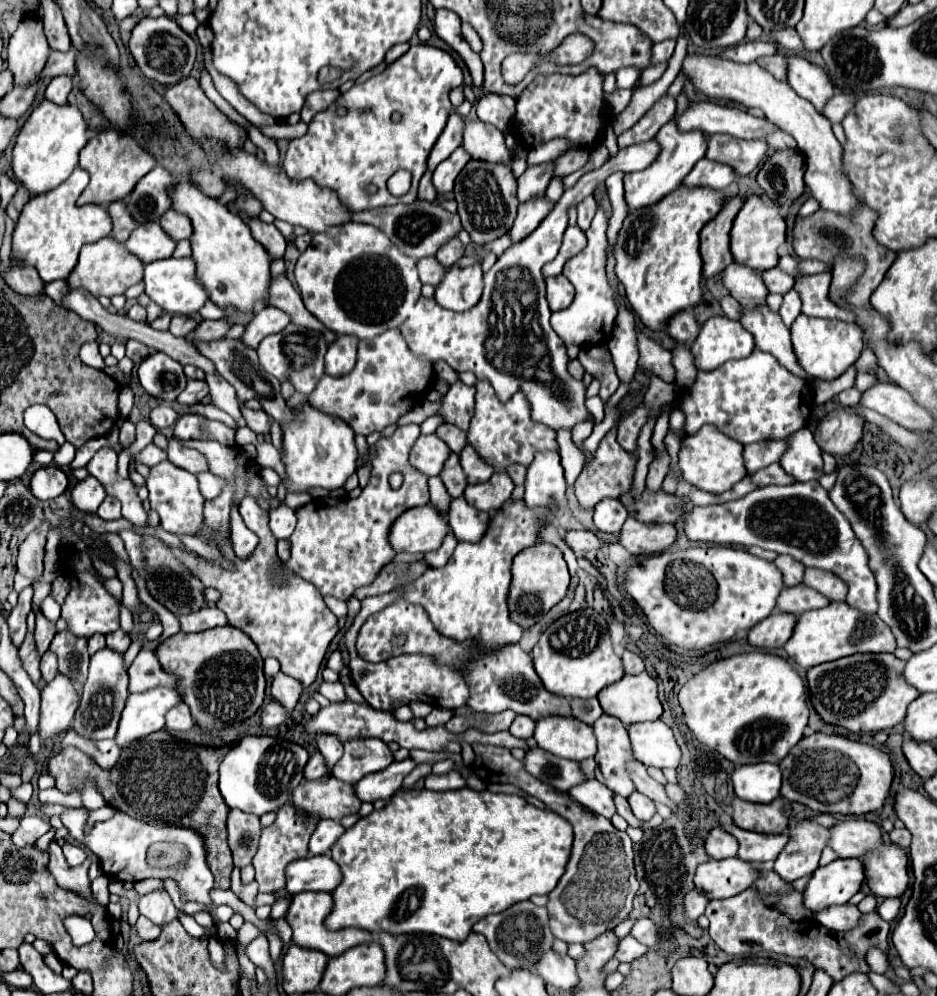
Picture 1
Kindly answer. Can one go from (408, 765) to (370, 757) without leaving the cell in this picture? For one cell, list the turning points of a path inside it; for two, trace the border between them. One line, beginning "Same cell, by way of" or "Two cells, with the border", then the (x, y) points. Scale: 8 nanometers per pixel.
Two cells, with the border (353, 785), (367, 774), (386, 770), (387, 766), (390, 766), (394, 761)

